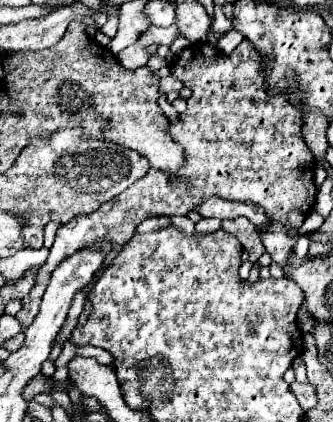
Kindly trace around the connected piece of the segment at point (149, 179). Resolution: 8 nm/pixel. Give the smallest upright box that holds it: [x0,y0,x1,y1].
[16,41,316,329]

